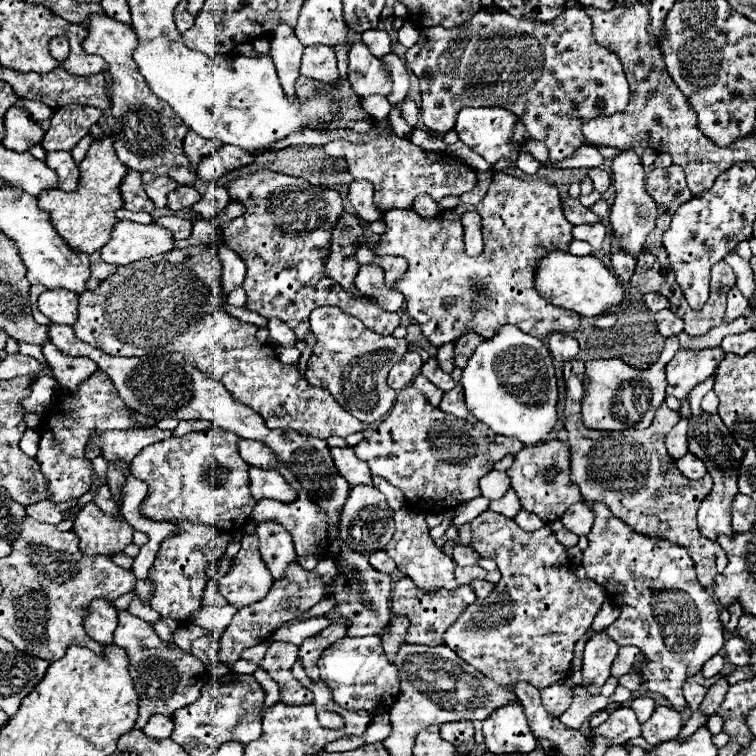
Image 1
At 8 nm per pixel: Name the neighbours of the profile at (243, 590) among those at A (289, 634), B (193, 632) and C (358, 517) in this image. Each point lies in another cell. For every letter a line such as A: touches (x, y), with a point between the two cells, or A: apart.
A: apart
B: apart
C: apart

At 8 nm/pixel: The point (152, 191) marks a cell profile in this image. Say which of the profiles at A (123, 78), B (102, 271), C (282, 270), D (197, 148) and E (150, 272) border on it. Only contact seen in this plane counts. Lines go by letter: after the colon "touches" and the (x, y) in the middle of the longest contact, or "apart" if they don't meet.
A: touches (162, 175)
B: apart
C: apart
D: apart
E: apart

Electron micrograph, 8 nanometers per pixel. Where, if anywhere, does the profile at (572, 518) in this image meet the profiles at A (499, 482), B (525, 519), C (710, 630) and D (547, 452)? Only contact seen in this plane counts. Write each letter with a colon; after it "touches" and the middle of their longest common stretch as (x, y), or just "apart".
A: apart
B: apart
C: touches (593, 519)
D: touches (569, 507)

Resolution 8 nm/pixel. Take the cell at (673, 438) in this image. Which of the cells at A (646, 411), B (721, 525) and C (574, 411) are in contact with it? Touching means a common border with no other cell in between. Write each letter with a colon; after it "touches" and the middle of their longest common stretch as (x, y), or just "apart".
A: apart
B: touches (688, 434)
C: touches (664, 441)

